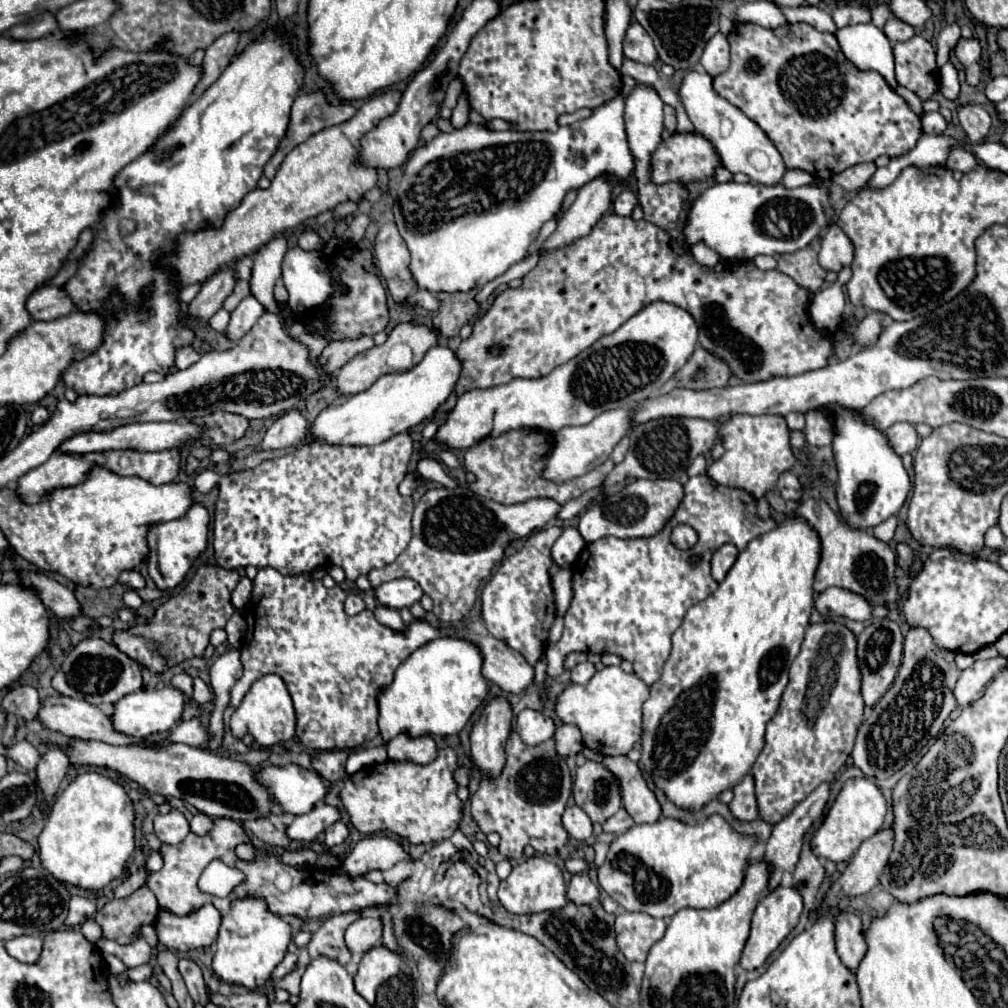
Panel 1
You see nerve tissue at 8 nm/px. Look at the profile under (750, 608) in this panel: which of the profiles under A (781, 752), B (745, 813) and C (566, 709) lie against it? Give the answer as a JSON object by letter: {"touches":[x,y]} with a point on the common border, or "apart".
{"A":{"touches":[779,699]},"B":{"touches":[739,780]},"C":{"touches":[642,713]}}

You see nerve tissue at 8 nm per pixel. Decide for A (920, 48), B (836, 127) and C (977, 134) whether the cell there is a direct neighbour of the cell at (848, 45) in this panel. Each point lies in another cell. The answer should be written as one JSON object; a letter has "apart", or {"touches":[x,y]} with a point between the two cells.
{"A":{"touches":[893,65]},"B":{"touches":[860,69]},"C":"apart"}

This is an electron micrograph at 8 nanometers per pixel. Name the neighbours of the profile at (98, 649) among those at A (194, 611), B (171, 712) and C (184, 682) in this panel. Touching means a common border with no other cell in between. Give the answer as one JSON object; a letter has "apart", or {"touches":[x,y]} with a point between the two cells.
{"A":{"touches":[126,654]},"B":{"touches":[126,695]},"C":"apart"}

